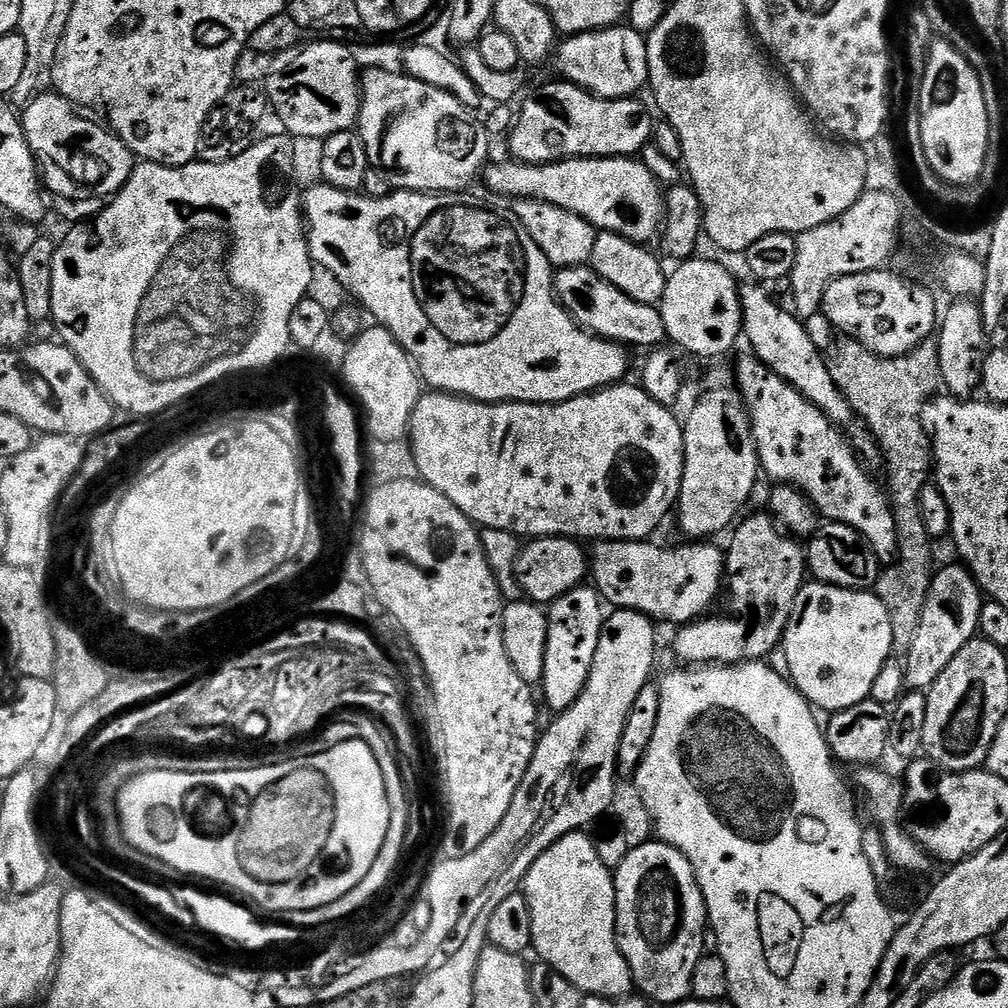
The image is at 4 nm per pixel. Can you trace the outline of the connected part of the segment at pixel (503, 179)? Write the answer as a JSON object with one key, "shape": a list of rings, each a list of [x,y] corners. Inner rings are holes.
{"shape":[[[573,156],[567,160],[553,160],[550,164],[521,164],[519,160],[513,160],[511,158],[505,160],[505,164],[489,163],[486,168],[486,176],[488,172],[488,188],[492,192],[497,192],[500,196],[512,196],[511,198],[515,198],[516,200],[541,200],[552,206],[558,206],[578,218],[582,218],[586,223],[601,232],[613,232],[622,238],[632,240],[636,244],[647,245],[649,243],[648,240],[653,239],[652,241],[655,241],[661,235],[665,213],[665,189],[662,187],[660,181],[654,178],[654,174],[650,174],[650,170],[646,170],[643,159],[630,156]]]}

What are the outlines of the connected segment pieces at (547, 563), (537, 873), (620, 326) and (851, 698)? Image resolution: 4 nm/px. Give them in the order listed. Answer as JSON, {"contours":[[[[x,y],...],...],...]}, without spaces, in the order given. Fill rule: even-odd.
{"contours":[[[[566,536],[532,538],[521,547],[514,565],[520,591],[533,604],[550,606],[562,594],[581,587],[590,576],[590,556],[585,545]]],[[[583,831],[572,832],[569,836],[563,836],[558,842],[554,842],[554,846],[550,846],[550,850],[546,850],[542,854],[542,858],[538,858],[534,862],[534,866],[530,866],[530,870],[526,874],[522,891],[524,897],[530,902],[530,918],[534,922],[534,930],[532,931],[532,948],[537,952],[539,959],[545,964],[549,964],[554,970],[558,970],[558,974],[562,974],[570,982],[574,982],[574,986],[580,988],[581,993],[590,996],[606,996],[609,998],[623,998],[633,991],[632,971],[626,962],[626,958],[620,952],[620,947],[616,941],[616,881],[614,879],[613,869],[607,868],[602,862],[602,858],[598,858],[598,850],[596,849],[595,839],[591,835],[585,834]]],[[[576,265],[559,269],[554,283],[557,299],[585,331],[625,346],[642,346],[644,350],[659,347],[667,341],[665,322],[659,307],[635,302],[602,279],[590,266]]],[[[819,582],[805,583],[800,589],[798,598],[794,602],[794,610],[790,614],[790,622],[784,631],[784,639],[782,641],[782,653],[784,652],[784,660],[788,663],[787,675],[790,677],[796,689],[805,696],[813,709],[819,710],[824,714],[833,712],[841,712],[850,706],[858,706],[858,702],[867,700],[871,694],[871,688],[874,686],[874,680],[882,670],[883,664],[887,662],[893,655],[892,650],[892,623],[890,622],[890,614],[886,610],[886,606],[880,601],[879,596],[872,590],[857,590],[855,588],[835,588],[832,584],[821,584]]]]}

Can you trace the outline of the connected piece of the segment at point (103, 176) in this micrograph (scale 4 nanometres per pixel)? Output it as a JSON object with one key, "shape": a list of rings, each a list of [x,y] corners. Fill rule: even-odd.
{"shape":[[[47,90],[40,95],[29,99],[22,108],[22,123],[24,126],[24,136],[28,144],[37,157],[53,160],[70,179],[76,184],[81,184],[89,193],[97,197],[111,198],[117,192],[122,191],[126,182],[130,178],[134,167],[134,157],[132,151],[120,141],[120,137],[112,131],[111,127],[99,124],[96,120],[91,120],[91,115],[85,114],[77,105],[64,99],[59,92]]]}

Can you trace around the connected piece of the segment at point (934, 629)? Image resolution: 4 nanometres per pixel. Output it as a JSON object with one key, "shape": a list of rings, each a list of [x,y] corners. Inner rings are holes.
{"shape":[[[955,563],[946,565],[941,572],[939,569],[932,577],[932,585],[926,594],[926,606],[922,606],[918,622],[918,634],[914,634],[914,642],[902,660],[904,682],[909,689],[931,688],[938,674],[942,674],[942,670],[954,662],[958,650],[975,639],[979,631],[983,592],[973,579],[971,570],[965,568],[963,563]]]}

